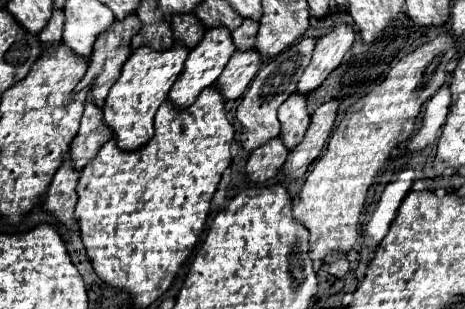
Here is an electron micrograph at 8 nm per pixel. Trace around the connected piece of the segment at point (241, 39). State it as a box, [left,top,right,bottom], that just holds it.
[232,19,258,51]

